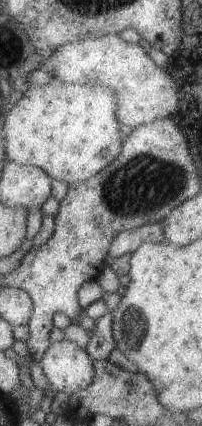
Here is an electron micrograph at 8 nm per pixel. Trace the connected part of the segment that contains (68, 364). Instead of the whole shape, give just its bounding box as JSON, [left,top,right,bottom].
[39,339,95,396]

